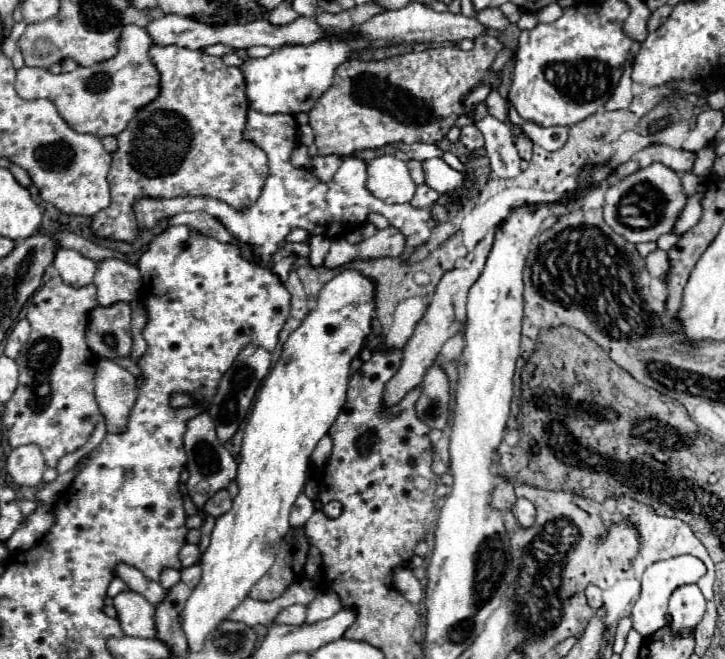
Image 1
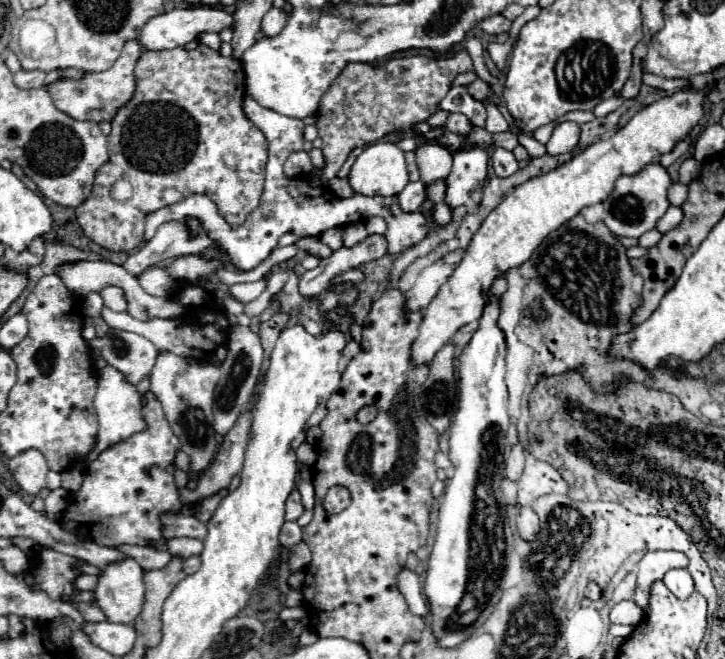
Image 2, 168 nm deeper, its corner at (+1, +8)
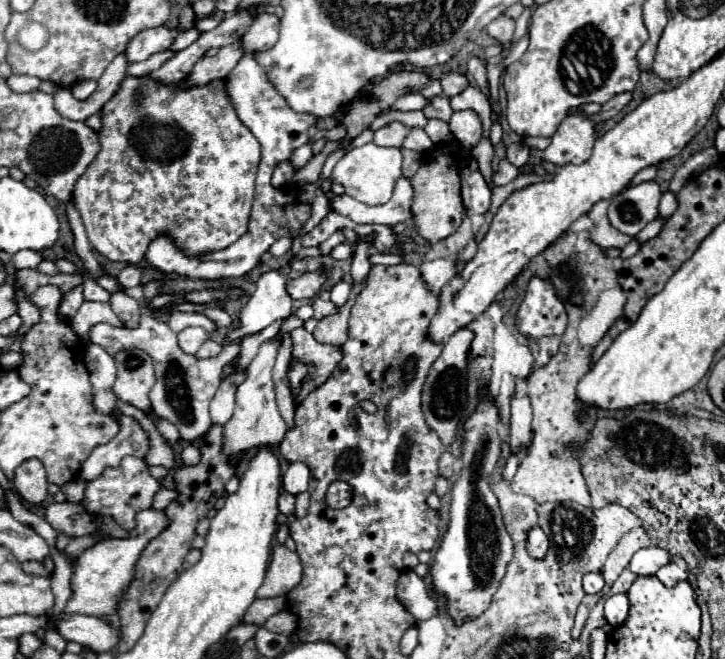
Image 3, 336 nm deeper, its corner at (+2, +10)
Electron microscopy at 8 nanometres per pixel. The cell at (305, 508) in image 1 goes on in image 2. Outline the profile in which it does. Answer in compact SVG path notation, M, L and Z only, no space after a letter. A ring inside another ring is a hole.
M294 488L294 492L290 492L290 500L286 500L286 520L298 520L304 512L304 506L300 502L300 492Z

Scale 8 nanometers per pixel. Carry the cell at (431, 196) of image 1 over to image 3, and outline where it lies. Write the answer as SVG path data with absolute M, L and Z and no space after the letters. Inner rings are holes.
M399 178L397 186L393 190L393 196L383 206L367 206L363 202L357 202L349 194L333 194L327 192L329 204L333 210L337 210L341 216L351 218L359 224L387 224L395 226L397 222L407 222L413 218L411 206L413 206L413 186L407 178Z

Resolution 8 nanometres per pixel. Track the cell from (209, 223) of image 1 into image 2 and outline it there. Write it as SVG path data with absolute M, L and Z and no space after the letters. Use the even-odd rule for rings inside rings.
M188 218L184 222L166 222L158 228L156 236L144 242L134 254L130 254L122 266L132 276L140 276L146 268L156 266L164 260L202 254L210 248L214 248L214 242L202 232L200 224L194 218Z

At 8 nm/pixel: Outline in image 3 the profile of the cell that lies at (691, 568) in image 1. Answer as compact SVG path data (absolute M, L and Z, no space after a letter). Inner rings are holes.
M647 546L647 548L633 554L629 570L639 576L649 576L649 574L655 574L661 566L669 564L671 560L673 558L671 558L669 550L659 548L659 546Z

